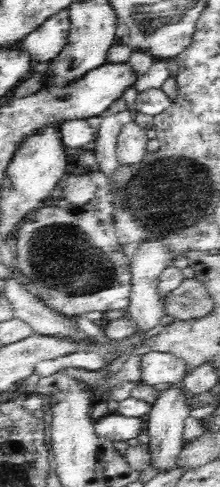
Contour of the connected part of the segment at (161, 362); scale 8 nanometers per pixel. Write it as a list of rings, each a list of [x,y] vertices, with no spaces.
[[[151,350],[141,355],[139,359],[140,383],[154,386],[159,383],[182,381],[183,369],[185,369],[185,364],[181,358]]]

